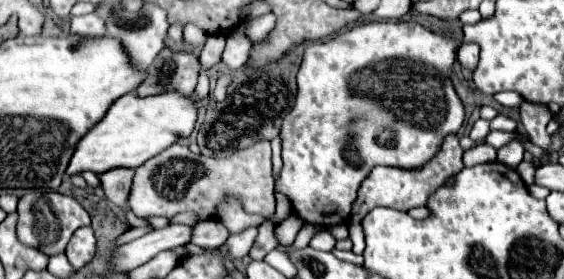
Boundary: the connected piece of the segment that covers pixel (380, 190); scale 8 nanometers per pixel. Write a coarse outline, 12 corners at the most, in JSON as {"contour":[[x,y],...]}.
{"contour":[[448,135],[418,171],[374,167],[352,203],[348,225],[383,206],[398,211],[426,199],[462,165]]}

